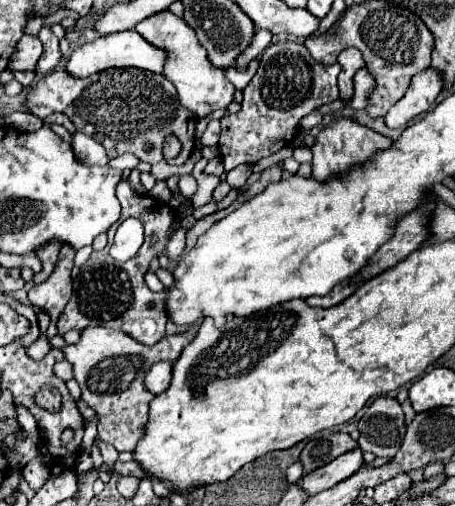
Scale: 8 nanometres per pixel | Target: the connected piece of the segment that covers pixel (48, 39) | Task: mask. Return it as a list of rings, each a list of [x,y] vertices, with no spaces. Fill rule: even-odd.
[[[44,26],[44,28],[40,30],[38,38],[40,38],[40,42],[44,44],[44,54],[42,54],[40,62],[38,62],[36,74],[38,74],[38,76],[44,76],[44,74],[48,74],[50,70],[54,70],[54,68],[58,66],[62,54],[60,54],[60,48],[58,48],[58,38],[52,34],[50,28]]]

